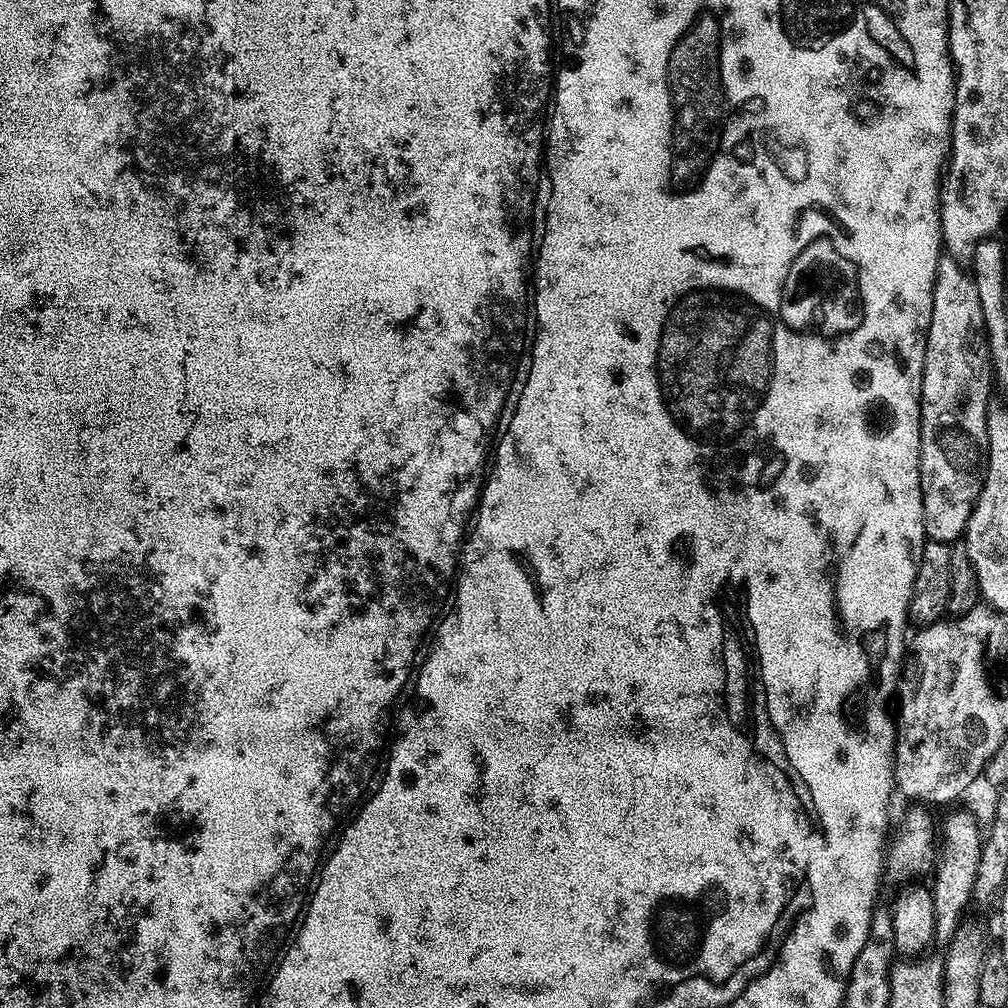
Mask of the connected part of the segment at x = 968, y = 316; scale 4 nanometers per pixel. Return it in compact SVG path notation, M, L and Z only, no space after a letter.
M947 254L941 255L936 271L936 281L934 282L934 306L930 314L928 341L924 355L924 377L920 387L920 489L924 503L924 535L929 540L937 540L943 544L951 545L953 542L959 541L967 530L968 519L975 508L984 480L985 457L988 455L986 414L988 399L994 392L992 378L994 379L994 371L988 355L988 341L984 331L984 319L982 318L982 302L978 302L978 286L974 286L971 271L961 261L955 260L953 256Z

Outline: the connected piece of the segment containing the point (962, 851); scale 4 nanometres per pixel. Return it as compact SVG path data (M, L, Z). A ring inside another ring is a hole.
M952 812L944 820L944 829L939 829L938 855L935 857L936 881L931 881L932 897L934 898L934 914L936 915L937 937L951 938L961 927L960 919L964 916L968 904L973 903L972 891L974 878L978 874L980 861L980 845L982 843L982 824L976 821L972 812Z

